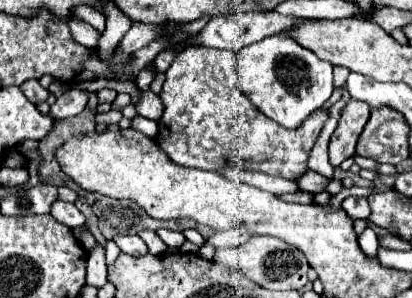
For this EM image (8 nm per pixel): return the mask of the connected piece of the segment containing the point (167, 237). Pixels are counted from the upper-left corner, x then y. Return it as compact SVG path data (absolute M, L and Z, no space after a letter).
M159 229L159 231L157 231L157 235L159 235L159 239L161 239L161 241L163 241L167 247L181 247L181 243L185 241L183 233L179 233L179 231Z

